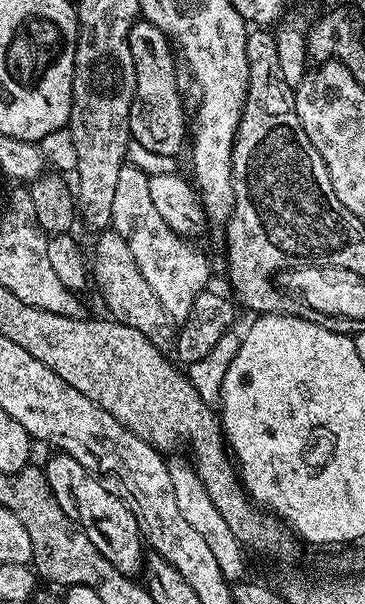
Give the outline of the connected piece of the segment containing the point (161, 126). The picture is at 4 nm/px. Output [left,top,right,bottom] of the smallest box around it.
[128,19,186,157]

